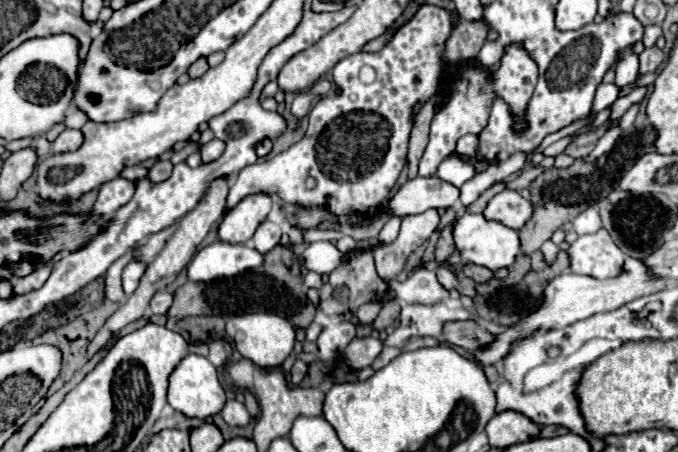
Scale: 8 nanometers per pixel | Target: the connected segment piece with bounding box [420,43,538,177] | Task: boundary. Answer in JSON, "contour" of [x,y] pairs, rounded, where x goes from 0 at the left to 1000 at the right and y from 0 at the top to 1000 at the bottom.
{"contour":[[[755,95],[743,108],[743,122],[737,131],[735,153],[723,157],[714,144],[708,144],[702,131],[687,135],[678,153],[676,170],[670,175],[664,192],[664,210],[655,219],[655,232],[640,250],[637,277],[634,277],[634,316],[619,352],[619,387],[634,392],[643,383],[646,365],[670,338],[673,312],[687,294],[708,294],[723,259],[723,237],[732,215],[740,215],[761,250],[773,246],[773,232],[779,228],[794,175],[794,144],[782,126],[782,117],[773,108],[770,95]]]}

